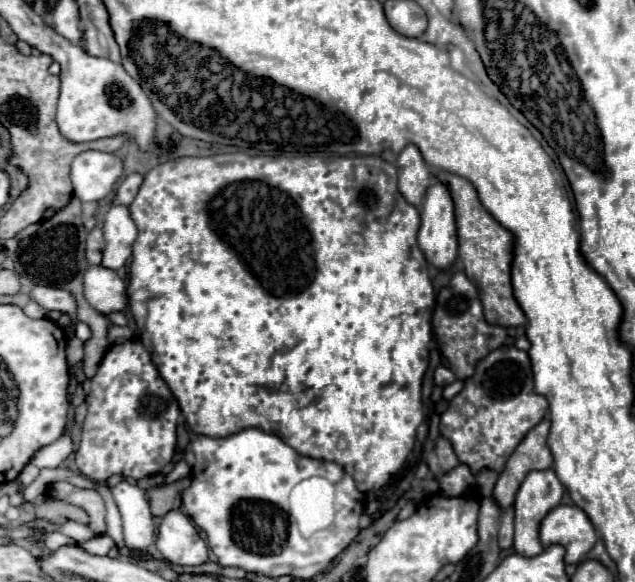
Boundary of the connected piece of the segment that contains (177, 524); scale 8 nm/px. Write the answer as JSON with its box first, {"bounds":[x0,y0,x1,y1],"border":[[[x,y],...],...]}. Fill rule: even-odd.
{"bounds":[157,510,207,566],"border":[[[171,510],[163,516],[157,536],[157,548],[169,562],[181,566],[197,566],[207,562],[207,544],[199,536],[197,526],[181,510]]]}

